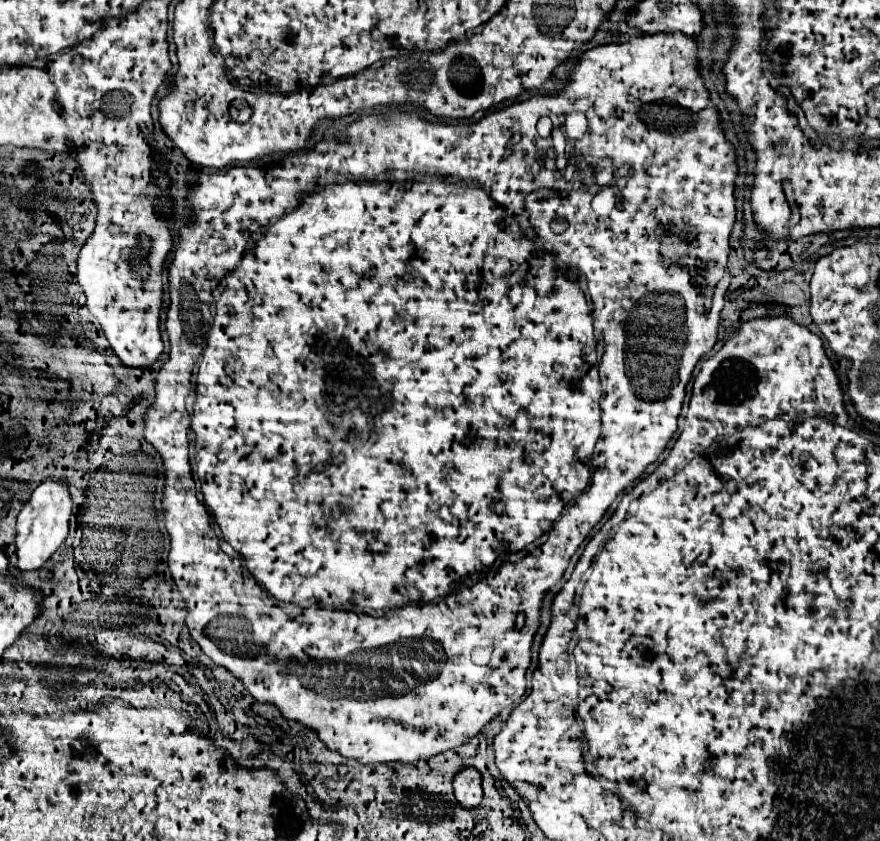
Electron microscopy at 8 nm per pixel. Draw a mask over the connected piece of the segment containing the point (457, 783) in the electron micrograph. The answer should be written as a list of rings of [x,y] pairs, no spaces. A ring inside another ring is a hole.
[[[463,768],[453,780],[453,788],[455,788],[455,798],[463,808],[479,806],[483,790],[481,790],[481,774],[475,768]]]

